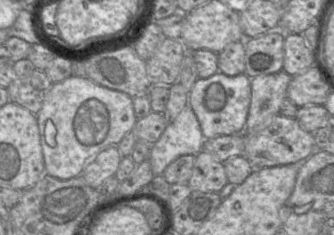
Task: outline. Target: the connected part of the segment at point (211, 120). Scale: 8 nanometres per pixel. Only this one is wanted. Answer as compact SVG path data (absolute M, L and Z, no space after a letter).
M220 71L208 78L197 78L189 91L189 106L199 121L203 136L243 134L251 103L251 78L245 73L229 76Z

